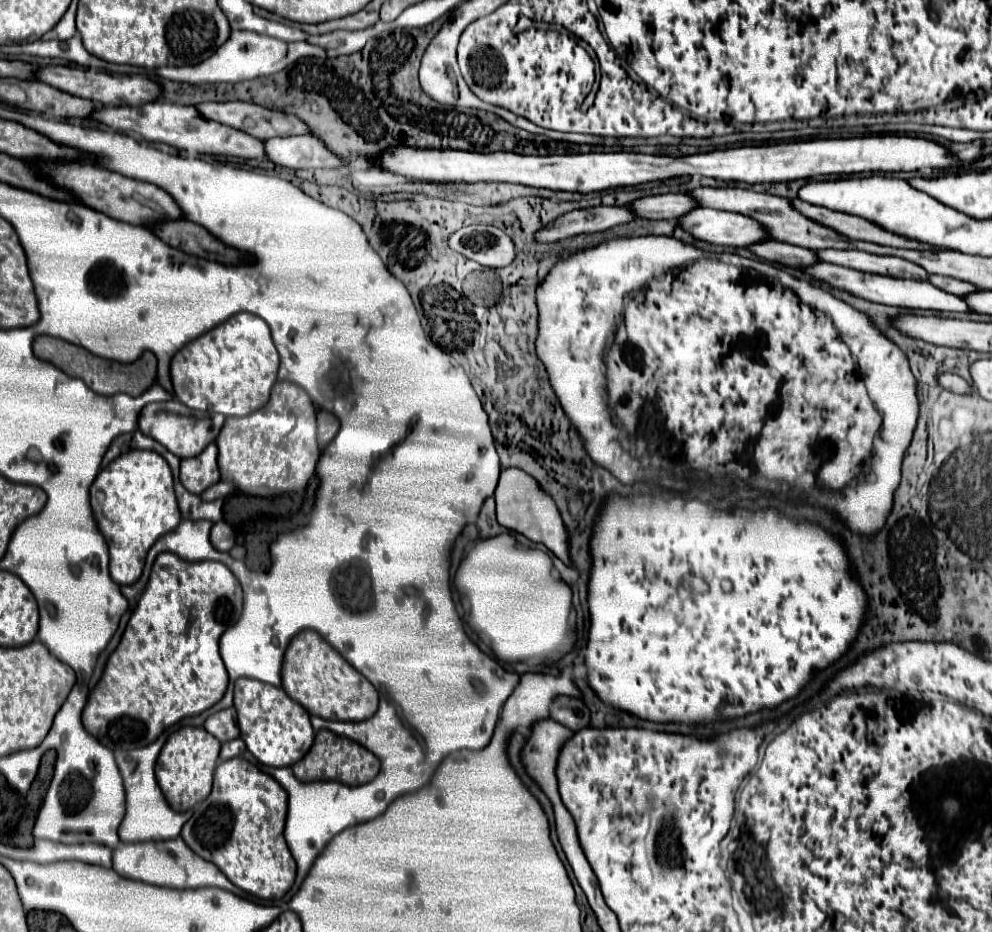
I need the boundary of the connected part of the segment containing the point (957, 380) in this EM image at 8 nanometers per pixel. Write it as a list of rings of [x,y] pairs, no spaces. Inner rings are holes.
[[[941,374],[939,382],[941,382],[943,388],[947,388],[947,390],[951,390],[955,394],[971,394],[973,392],[973,388],[957,374]]]

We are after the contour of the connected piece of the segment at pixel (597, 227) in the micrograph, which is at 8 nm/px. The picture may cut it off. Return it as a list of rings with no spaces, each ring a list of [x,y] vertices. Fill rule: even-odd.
[[[629,204],[573,210],[573,212],[567,212],[563,216],[559,216],[547,228],[541,228],[535,234],[535,238],[539,242],[555,242],[555,240],[577,236],[577,234],[603,232],[603,230],[609,230],[611,226],[625,224],[625,222],[631,222],[631,220],[637,220],[637,216],[635,216],[635,212]]]

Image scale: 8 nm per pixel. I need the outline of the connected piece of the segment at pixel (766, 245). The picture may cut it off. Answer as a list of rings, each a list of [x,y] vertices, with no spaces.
[[[769,240],[769,242],[761,242],[755,246],[749,246],[749,250],[753,254],[757,254],[759,258],[763,258],[765,262],[773,262],[773,264],[781,264],[781,266],[789,266],[789,268],[803,268],[803,266],[813,266],[819,262],[817,252],[801,248],[801,246],[793,246],[787,242],[777,242],[777,240]]]

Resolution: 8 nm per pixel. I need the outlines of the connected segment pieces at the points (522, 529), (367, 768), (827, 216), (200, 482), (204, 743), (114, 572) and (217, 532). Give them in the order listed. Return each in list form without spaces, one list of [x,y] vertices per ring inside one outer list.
[[[503,468],[495,490],[495,502],[497,502],[497,522],[501,526],[517,534],[523,534],[531,542],[547,546],[559,560],[563,560],[563,564],[571,566],[571,558],[567,554],[567,528],[563,526],[559,508],[555,506],[555,502],[551,502],[551,496],[539,486],[535,478],[523,474],[523,470]]]
[[[319,730],[315,734],[315,742],[311,746],[311,750],[307,752],[307,756],[293,764],[293,772],[301,782],[317,782],[317,780],[335,780],[341,784],[349,784],[349,786],[361,786],[371,782],[377,774],[379,774],[379,758],[375,754],[371,754],[367,748],[363,748],[361,744],[337,736],[329,730]]]
[[[795,198],[791,202],[807,218],[811,218],[811,220],[823,224],[823,226],[831,226],[839,234],[843,234],[847,238],[853,238],[853,240],[865,240],[865,242],[875,242],[875,244],[883,244],[883,246],[911,248],[911,250],[935,250],[933,246],[923,246],[921,242],[915,242],[915,240],[909,240],[905,236],[883,230],[881,226],[877,226],[877,224],[873,224],[869,220],[863,220],[859,216],[845,214],[845,212],[833,212],[833,210],[821,208],[821,206],[813,206],[813,204],[801,202],[799,198]]]
[[[209,444],[199,456],[181,460],[181,484],[191,494],[201,494],[209,486],[219,482],[217,446]]]
[[[183,726],[169,736],[157,758],[155,772],[157,772],[157,782],[173,810],[187,812],[197,802],[209,796],[213,786],[213,772],[219,760],[219,750],[221,750],[221,742],[203,728]]]
[[[147,450],[125,452],[97,474],[91,484],[91,508],[109,544],[111,578],[121,586],[139,580],[147,550],[181,522],[171,468],[159,454]]]
[[[215,522],[211,528],[211,544],[221,552],[229,552],[235,546],[233,528],[227,522]]]

